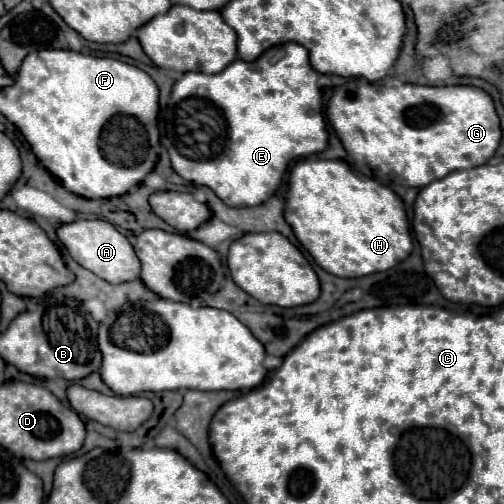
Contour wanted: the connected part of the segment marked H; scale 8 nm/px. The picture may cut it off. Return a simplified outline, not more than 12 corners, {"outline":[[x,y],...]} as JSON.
{"outline":[[297,161],[285,219],[337,277],[413,251],[403,201],[345,161]]}

